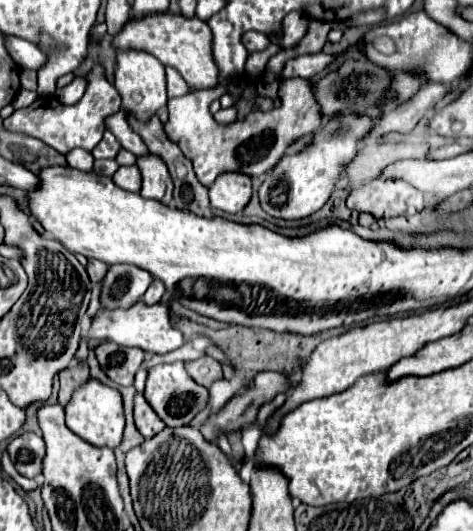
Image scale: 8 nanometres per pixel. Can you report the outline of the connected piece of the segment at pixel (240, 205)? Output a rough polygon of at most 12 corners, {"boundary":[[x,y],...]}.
{"boundary":[[224,173],[210,187],[210,205],[240,213],[252,197],[252,181]]}

